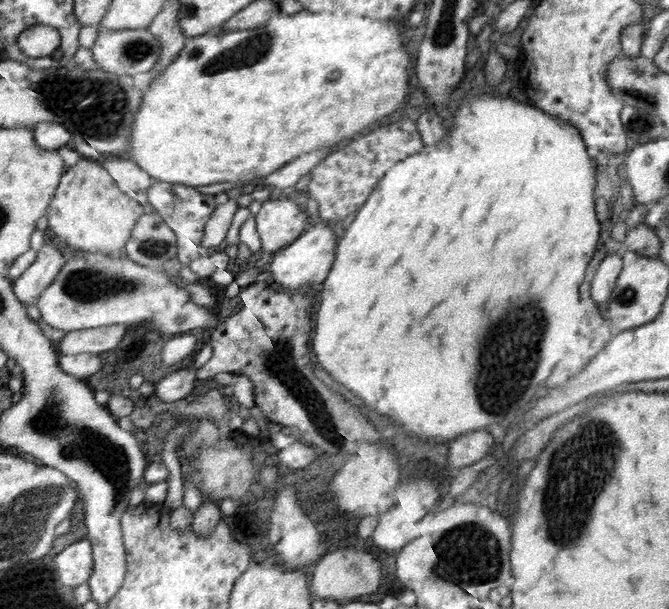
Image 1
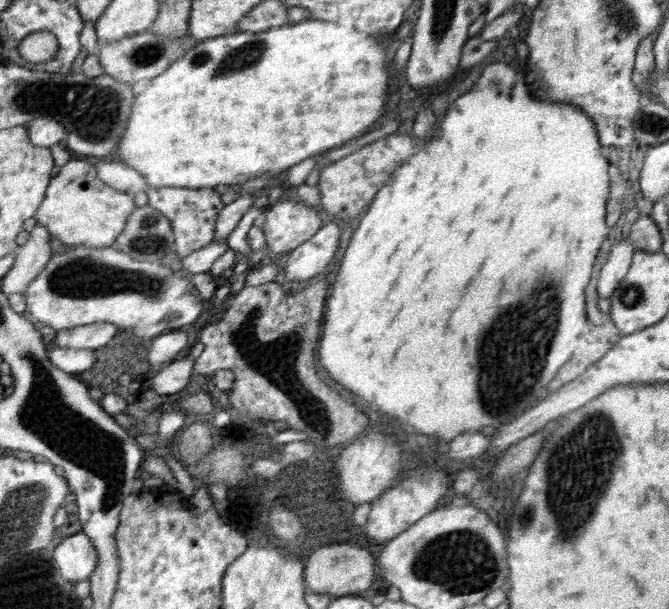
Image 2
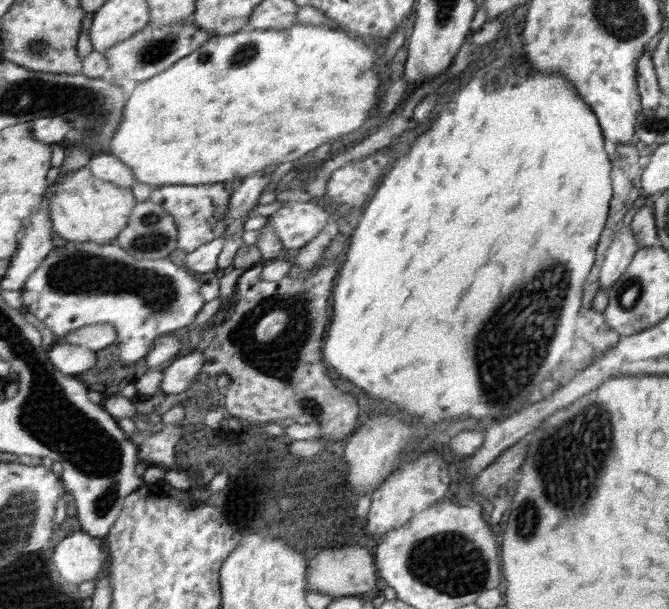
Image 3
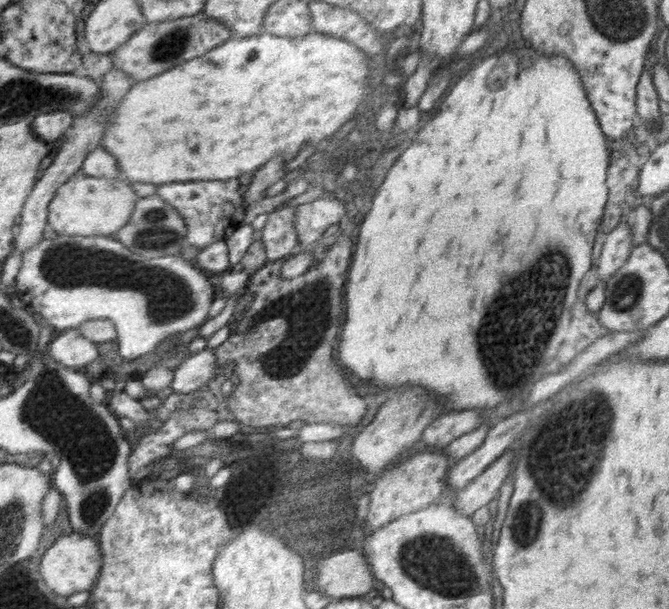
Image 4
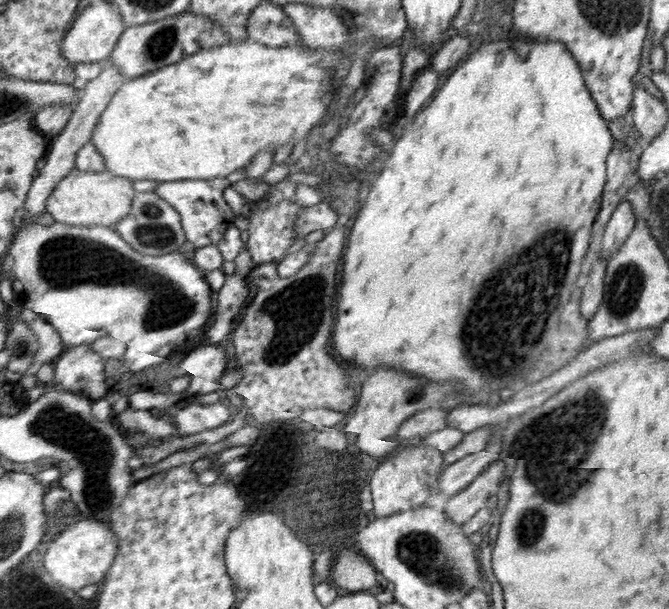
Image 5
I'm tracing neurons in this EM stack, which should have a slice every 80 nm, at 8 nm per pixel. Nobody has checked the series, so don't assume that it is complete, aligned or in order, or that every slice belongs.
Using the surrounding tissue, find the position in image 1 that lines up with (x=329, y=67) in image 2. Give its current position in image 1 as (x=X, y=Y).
(x=333, y=60)

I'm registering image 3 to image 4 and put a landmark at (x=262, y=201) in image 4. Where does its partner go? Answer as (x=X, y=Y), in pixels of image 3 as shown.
(x=254, y=202)

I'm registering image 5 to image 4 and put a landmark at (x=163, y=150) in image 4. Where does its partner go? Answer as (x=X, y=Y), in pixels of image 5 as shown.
(x=152, y=150)

